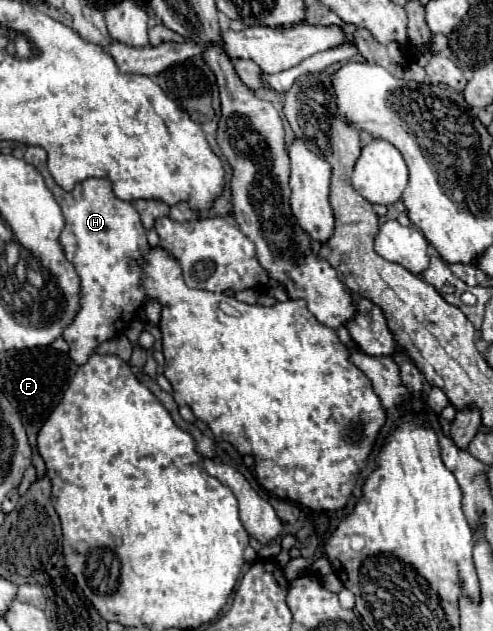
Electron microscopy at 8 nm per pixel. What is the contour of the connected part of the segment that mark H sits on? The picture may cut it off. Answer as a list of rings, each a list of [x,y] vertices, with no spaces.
[[[28,146],[24,160],[40,170],[66,218],[60,240],[66,258],[74,264],[82,280],[82,308],[74,322],[64,330],[64,340],[70,344],[70,358],[76,364],[84,364],[102,342],[124,332],[128,322],[146,304],[144,288],[138,286],[142,276],[142,256],[150,248],[146,242],[146,228],[134,206],[114,196],[108,180],[88,178],[76,184],[72,192],[66,192],[50,176],[46,168],[46,152],[42,148]]]

